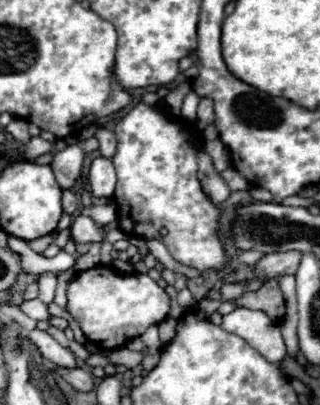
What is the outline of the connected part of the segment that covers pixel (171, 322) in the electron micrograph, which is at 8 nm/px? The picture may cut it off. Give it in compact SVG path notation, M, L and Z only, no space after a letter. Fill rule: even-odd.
M166 318L164 322L160 322L160 324L158 324L162 346L166 346L166 344L176 336L176 324L178 324L178 322L176 322L174 318Z

